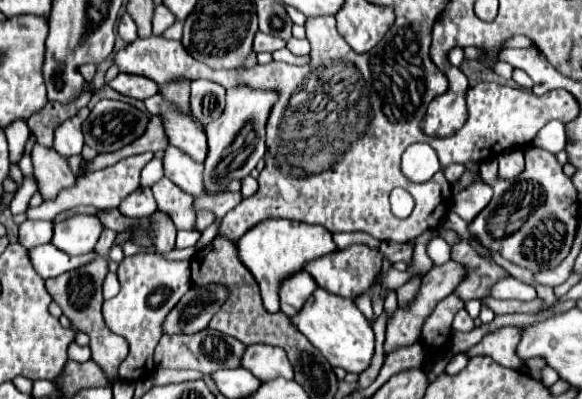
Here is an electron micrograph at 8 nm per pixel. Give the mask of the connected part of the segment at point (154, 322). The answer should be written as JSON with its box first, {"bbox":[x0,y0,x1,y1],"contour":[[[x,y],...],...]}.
{"bbox":[102,254,191,382],"contour":[[[143,254],[143,256],[129,256],[119,264],[119,284],[121,292],[105,300],[102,314],[108,328],[115,334],[123,336],[129,344],[129,356],[123,360],[119,368],[121,380],[137,382],[149,374],[153,374],[153,350],[161,340],[161,324],[165,316],[173,310],[173,306],[181,300],[181,296],[191,288],[191,272],[189,262],[175,260],[169,262],[157,254]]]}

